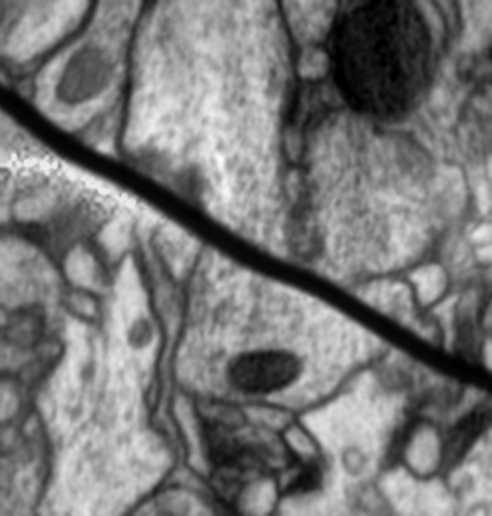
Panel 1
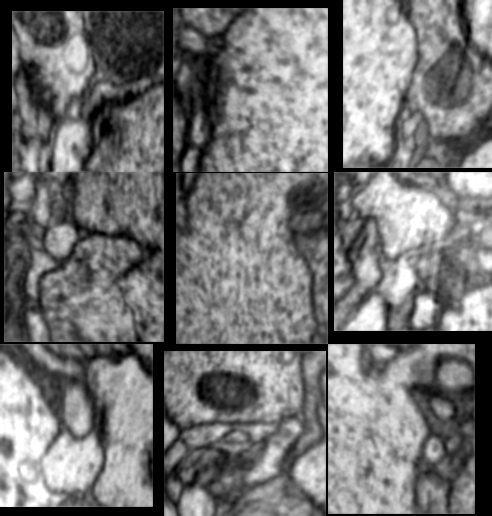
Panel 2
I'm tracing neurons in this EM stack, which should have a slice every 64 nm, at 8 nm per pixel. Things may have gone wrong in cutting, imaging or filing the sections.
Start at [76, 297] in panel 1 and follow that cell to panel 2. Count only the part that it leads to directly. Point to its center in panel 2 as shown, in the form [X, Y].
[382, 352]

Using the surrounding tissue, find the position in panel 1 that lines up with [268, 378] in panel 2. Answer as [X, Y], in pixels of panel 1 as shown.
[214, 350]

